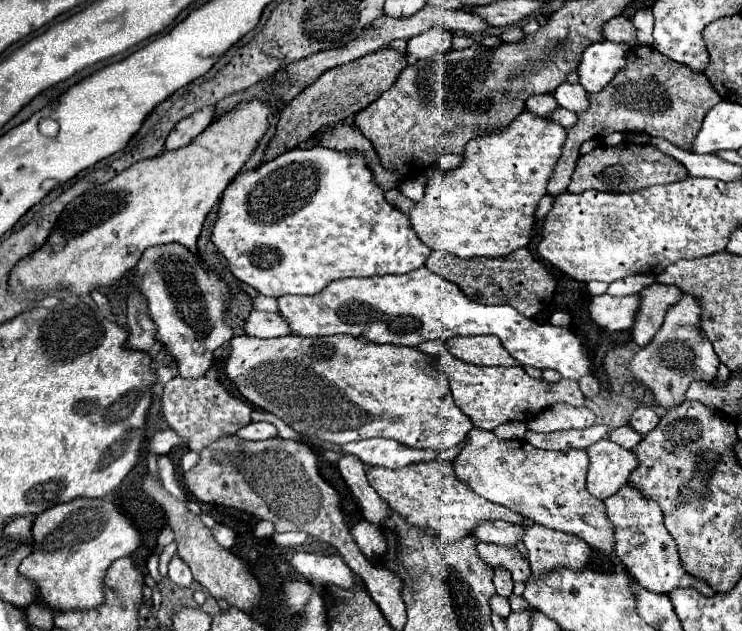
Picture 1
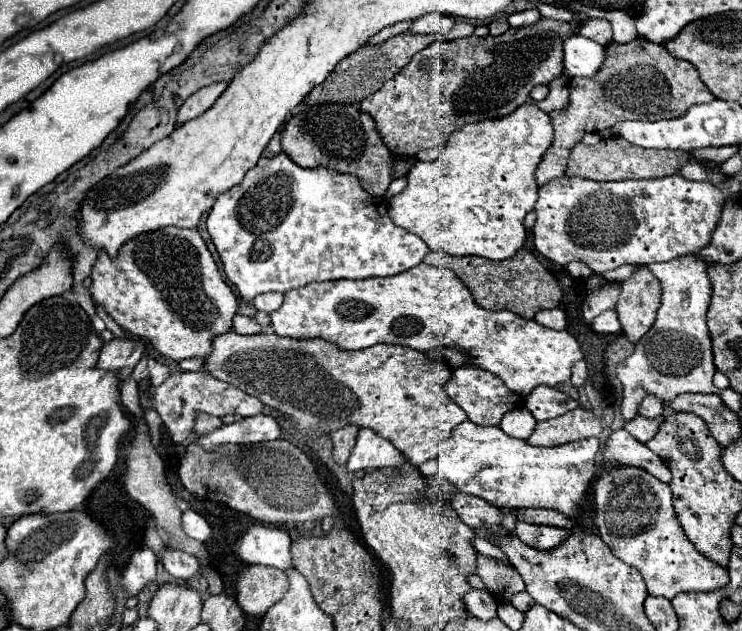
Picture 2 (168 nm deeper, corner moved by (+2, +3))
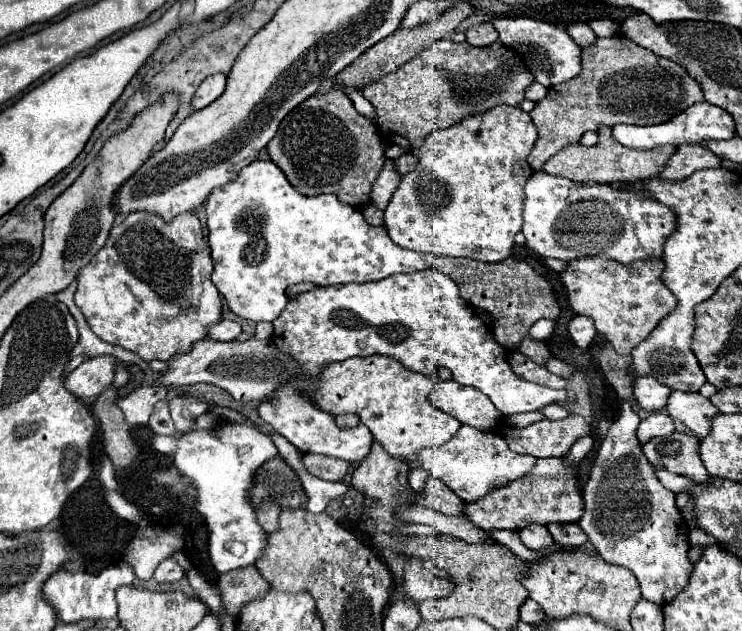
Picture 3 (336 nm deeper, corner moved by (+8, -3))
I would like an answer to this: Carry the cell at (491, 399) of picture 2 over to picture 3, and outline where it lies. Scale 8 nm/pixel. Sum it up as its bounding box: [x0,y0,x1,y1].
[430,381,502,431]

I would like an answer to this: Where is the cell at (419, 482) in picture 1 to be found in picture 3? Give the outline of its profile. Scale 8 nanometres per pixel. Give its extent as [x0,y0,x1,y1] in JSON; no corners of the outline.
[548,523,588,547]

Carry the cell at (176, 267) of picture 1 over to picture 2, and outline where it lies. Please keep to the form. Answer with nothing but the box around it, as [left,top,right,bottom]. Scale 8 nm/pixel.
[90,227,238,359]

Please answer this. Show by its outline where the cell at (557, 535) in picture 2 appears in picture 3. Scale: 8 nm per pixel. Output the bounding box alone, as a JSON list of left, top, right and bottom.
[518,525,554,551]

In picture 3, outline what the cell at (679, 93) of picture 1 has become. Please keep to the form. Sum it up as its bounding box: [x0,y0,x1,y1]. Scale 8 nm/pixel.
[528,35,704,171]

